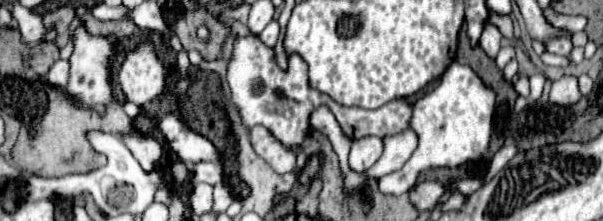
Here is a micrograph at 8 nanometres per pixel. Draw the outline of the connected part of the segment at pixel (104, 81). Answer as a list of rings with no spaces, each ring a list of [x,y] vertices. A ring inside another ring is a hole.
[[[81,22],[73,30],[73,52],[69,56],[69,82],[65,92],[83,106],[93,104],[111,104],[117,102],[111,88],[111,58],[115,54],[115,44],[109,36],[93,36],[87,32],[85,24]]]

